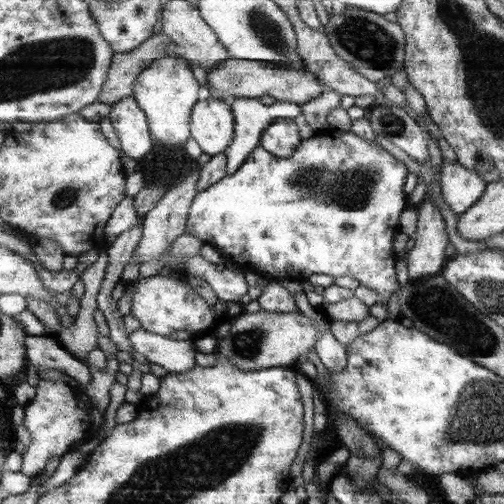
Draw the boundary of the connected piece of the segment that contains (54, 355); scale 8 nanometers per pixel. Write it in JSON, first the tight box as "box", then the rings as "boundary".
{"box":[25,335,92,386],"boundary":[[[30,335],[25,345],[26,357],[36,370],[57,370],[85,386],[92,382],[89,365],[74,358],[54,335]]]}

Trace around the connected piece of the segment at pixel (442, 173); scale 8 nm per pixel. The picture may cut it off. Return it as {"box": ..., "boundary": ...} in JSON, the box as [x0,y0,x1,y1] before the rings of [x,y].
{"box":[437,161,487,215],"boundary":[[[445,161],[437,176],[445,203],[457,215],[466,212],[483,194],[487,182],[473,170]]]}

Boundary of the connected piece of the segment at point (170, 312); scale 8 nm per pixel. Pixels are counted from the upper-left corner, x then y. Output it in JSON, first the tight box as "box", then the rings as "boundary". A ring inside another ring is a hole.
{"box":[131,273,216,337],"boundary":[[[162,273],[146,277],[136,285],[136,290],[132,292],[131,314],[140,321],[142,329],[167,337],[176,330],[186,330],[193,336],[198,336],[200,330],[206,330],[216,318],[212,307],[188,282]]]}

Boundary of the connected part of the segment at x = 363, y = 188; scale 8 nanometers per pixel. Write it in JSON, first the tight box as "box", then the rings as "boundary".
{"box":[187,130,409,303],"boundary":[[[340,130],[340,140],[334,140],[332,136],[320,134],[319,132],[312,135],[308,139],[302,139],[301,143],[290,157],[278,157],[266,150],[262,145],[258,145],[252,150],[250,156],[246,158],[245,164],[238,168],[233,175],[226,175],[220,182],[213,184],[203,190],[197,192],[196,198],[193,200],[192,207],[188,214],[187,232],[192,236],[196,236],[204,243],[210,244],[229,264],[236,264],[245,269],[251,269],[258,273],[264,274],[269,279],[290,278],[303,280],[311,274],[329,274],[333,278],[337,276],[351,276],[359,281],[360,285],[367,286],[380,294],[382,303],[386,303],[392,293],[400,290],[398,282],[396,282],[396,252],[392,248],[394,242],[394,234],[398,228],[398,218],[401,212],[406,208],[407,194],[404,194],[404,185],[406,175],[409,169],[406,168],[400,160],[396,160],[392,154],[379,145],[376,141],[368,142],[352,131]]]}

